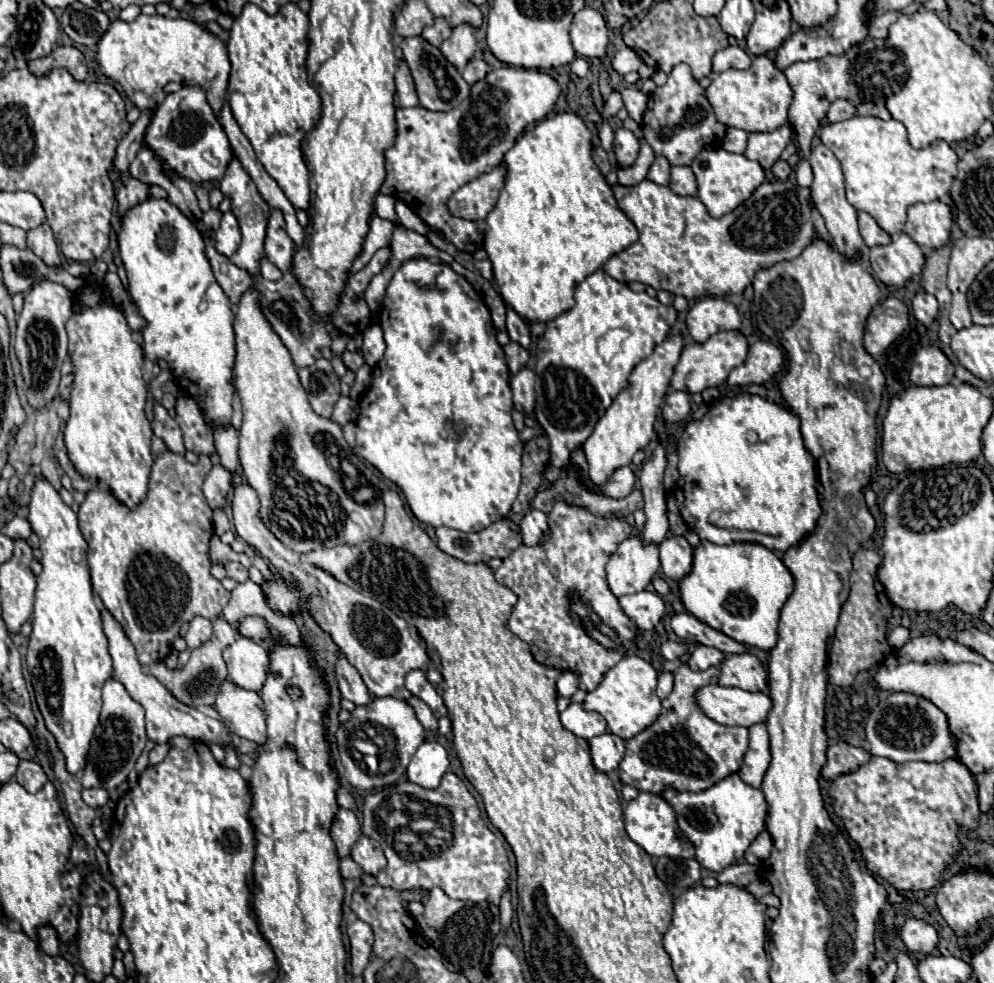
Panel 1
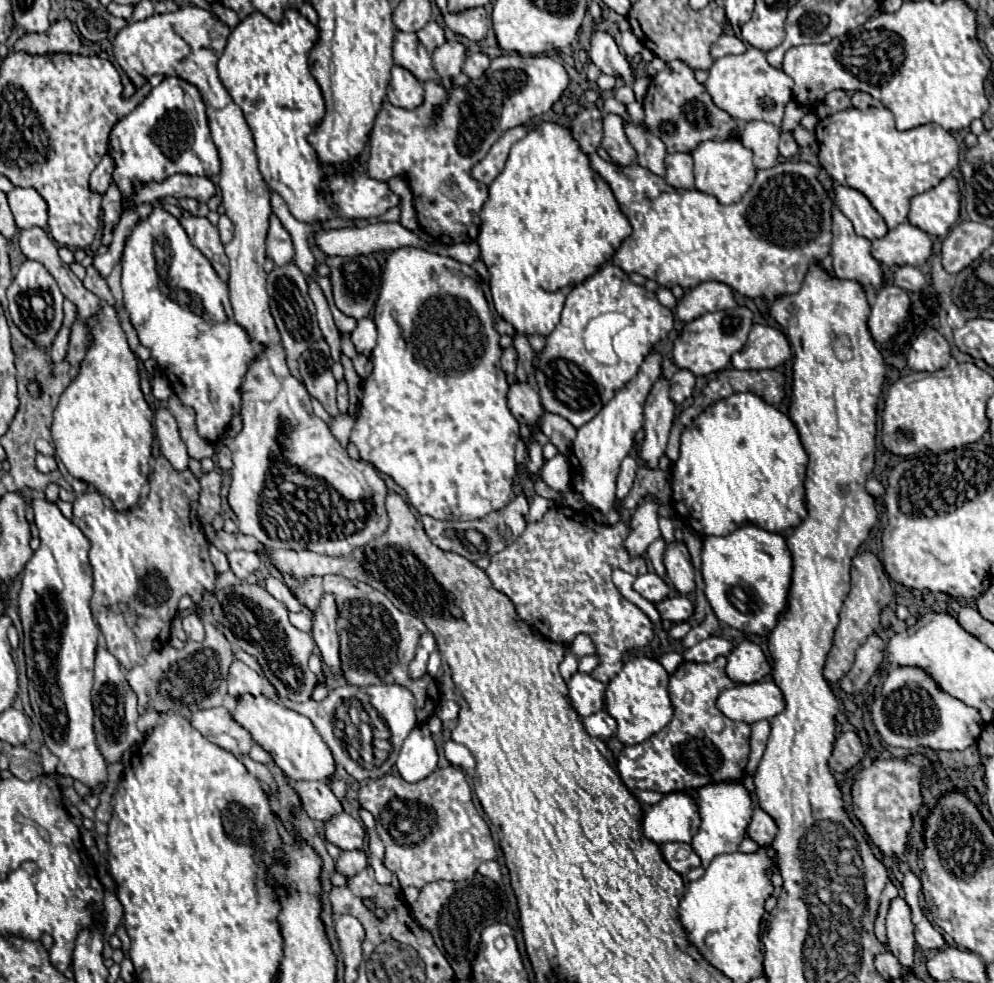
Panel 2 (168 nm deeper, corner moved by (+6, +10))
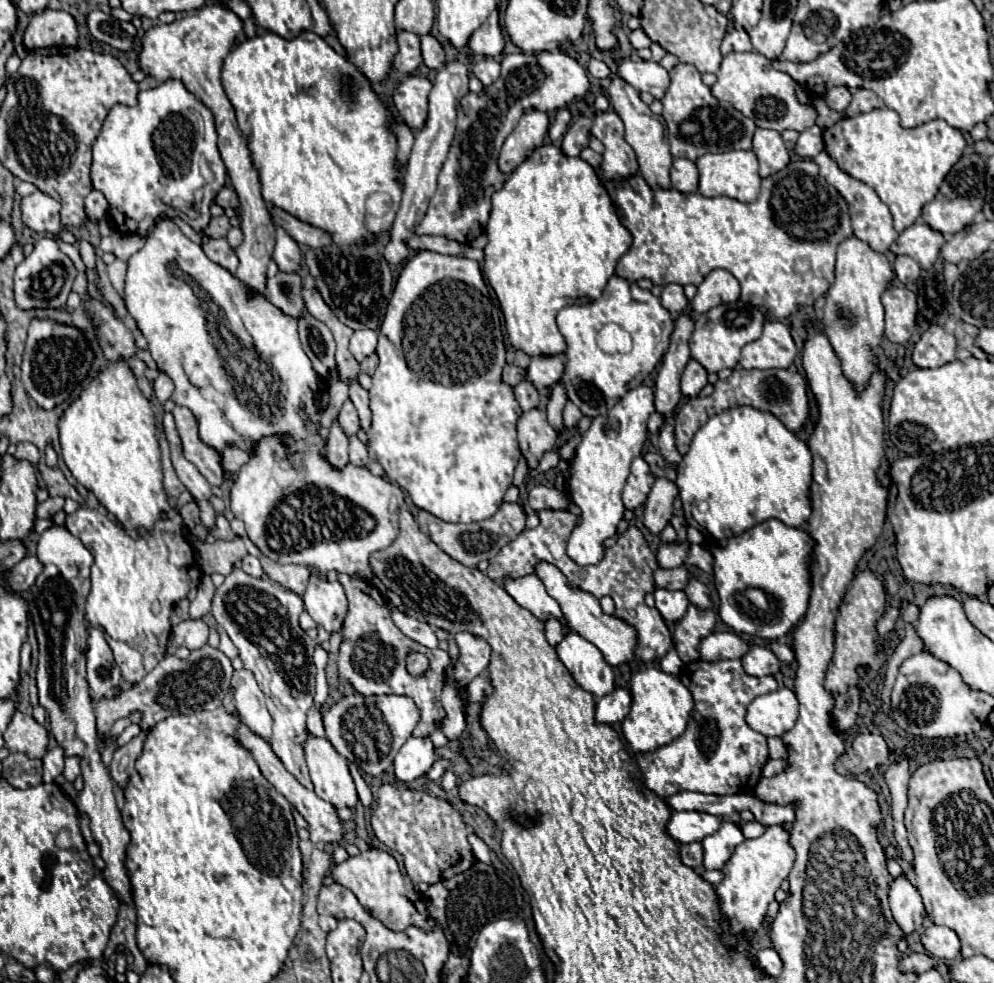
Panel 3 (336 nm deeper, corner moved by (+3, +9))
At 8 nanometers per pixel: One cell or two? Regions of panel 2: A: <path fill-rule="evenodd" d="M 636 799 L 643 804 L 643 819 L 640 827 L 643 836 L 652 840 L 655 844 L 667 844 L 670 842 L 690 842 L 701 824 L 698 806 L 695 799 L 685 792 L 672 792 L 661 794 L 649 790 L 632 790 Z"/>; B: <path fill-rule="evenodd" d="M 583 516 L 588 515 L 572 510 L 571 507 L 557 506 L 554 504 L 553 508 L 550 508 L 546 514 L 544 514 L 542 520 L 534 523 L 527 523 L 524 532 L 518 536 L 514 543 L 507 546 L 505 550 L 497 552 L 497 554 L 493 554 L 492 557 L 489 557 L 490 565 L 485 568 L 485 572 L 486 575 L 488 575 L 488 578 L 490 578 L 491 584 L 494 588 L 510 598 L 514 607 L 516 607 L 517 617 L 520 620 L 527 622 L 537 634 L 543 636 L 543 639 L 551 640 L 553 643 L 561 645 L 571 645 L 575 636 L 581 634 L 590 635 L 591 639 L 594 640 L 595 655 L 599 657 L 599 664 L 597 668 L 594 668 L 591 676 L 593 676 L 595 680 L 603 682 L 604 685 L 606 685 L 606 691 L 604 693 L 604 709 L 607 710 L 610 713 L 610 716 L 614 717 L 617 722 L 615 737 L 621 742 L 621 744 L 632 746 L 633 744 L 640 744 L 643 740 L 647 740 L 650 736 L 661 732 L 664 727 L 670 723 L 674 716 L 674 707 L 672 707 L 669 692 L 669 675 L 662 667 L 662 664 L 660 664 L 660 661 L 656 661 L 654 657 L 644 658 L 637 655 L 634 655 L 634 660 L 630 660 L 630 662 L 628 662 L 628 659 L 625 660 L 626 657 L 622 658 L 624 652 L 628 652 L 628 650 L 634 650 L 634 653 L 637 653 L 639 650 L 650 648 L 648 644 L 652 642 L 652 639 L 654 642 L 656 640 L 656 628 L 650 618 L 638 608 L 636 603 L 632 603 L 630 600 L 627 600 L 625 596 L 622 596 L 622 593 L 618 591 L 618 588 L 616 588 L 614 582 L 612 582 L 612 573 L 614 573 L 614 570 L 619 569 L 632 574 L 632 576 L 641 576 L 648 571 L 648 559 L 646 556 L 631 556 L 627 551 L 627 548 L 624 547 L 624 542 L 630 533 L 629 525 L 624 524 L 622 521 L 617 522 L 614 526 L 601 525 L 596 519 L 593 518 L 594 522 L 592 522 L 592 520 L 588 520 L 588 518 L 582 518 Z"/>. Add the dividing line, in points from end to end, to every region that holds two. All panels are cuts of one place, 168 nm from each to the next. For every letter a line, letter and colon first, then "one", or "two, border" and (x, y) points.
A: two, border (665, 794), (657, 803), (644, 806)
B: two, border (624, 659), (622, 666), (607, 685)

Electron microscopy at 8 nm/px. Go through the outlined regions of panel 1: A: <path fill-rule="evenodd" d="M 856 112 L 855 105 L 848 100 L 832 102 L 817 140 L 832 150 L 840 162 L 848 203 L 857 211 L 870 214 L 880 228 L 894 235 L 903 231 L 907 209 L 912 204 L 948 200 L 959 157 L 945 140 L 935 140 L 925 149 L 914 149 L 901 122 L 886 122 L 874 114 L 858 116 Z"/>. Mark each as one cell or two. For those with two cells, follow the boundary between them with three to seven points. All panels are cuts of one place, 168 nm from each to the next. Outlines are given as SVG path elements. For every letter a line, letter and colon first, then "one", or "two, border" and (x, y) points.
A: two, border (855, 115), (839, 121), (826, 123)

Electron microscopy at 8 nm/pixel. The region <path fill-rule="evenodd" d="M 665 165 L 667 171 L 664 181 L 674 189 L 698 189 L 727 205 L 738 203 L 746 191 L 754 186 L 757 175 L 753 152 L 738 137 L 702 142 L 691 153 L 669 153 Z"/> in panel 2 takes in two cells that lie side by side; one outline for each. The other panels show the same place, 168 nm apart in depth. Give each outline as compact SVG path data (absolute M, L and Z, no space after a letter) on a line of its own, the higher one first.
M735 137L724 141L706 141L691 152L695 189L715 196L722 204L738 203L746 191L754 186L757 169L753 161L753 152Z
M669 153L665 158L667 168L664 181L674 189L695 189L693 158L691 153Z

